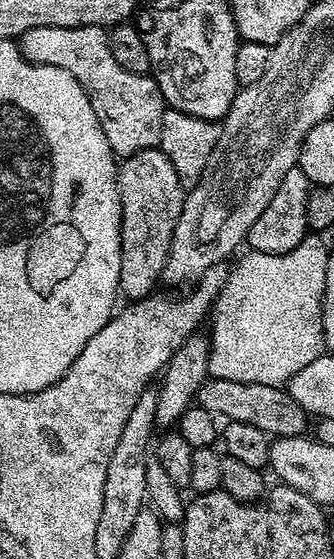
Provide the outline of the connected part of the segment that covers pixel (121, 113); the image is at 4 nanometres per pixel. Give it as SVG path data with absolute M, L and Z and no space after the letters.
M101 26L34 27L19 38L18 44L20 52L29 61L36 61L40 65L49 65L50 67L62 67L62 71L70 71L70 75L74 75L74 79L78 79L78 83L84 88L90 99L90 107L94 107L94 115L98 115L98 123L102 123L102 131L106 131L106 143L110 143L117 158L127 159L138 151L154 149L159 146L166 102L156 78L134 71L126 71L126 67L114 63L114 55L110 55L108 34Z

